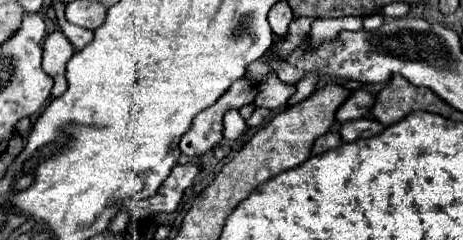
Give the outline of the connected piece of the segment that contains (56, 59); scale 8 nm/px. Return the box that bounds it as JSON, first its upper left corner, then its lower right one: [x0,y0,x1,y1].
[43,30,73,98]

